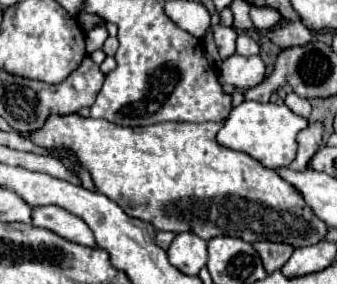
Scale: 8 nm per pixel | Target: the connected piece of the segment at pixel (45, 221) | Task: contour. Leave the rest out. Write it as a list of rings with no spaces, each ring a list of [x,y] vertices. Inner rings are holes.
[[[38,206],[38,208],[34,208],[32,224],[46,228],[46,230],[52,230],[70,242],[96,248],[96,240],[92,236],[92,230],[88,228],[88,224],[82,218],[70,214],[68,210],[64,210],[60,206]]]

